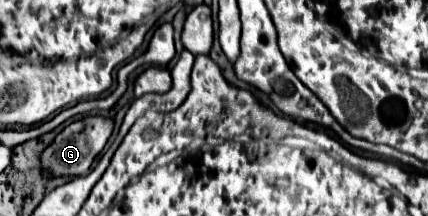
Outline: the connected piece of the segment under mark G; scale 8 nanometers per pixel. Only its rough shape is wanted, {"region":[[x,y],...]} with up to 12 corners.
{"region":[[112,119],[66,125],[40,155],[42,179],[86,175]]}

